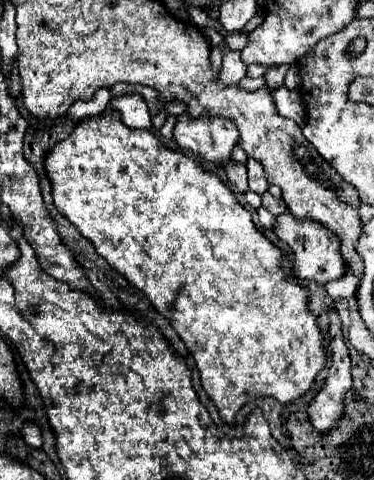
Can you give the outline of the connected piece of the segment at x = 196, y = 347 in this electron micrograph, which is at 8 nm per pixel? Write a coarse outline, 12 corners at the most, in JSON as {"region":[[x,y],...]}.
{"region":[[117,110],[47,152],[57,210],[193,354],[221,418],[327,340],[219,176]]}

